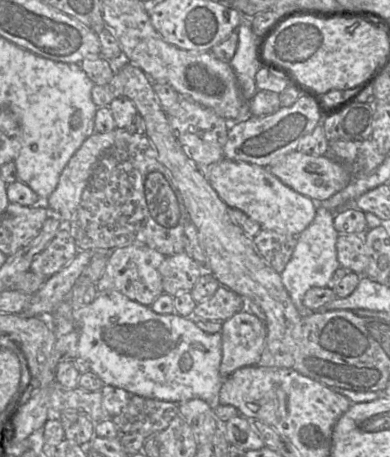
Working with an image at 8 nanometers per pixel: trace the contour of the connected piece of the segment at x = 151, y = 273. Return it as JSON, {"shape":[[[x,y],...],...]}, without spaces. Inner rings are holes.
{"shape":[[[131,244],[115,248],[107,259],[104,273],[97,282],[99,291],[117,290],[142,305],[150,306],[162,293],[160,266],[165,257],[146,244]]]}

